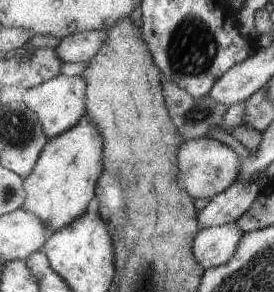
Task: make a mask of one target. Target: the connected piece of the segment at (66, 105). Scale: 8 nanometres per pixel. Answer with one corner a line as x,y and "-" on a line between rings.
58,76
42,85
25,89
23,93
25,103
37,116
49,139
56,138
78,126
87,113
86,80
80,77

